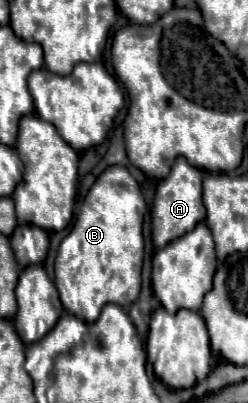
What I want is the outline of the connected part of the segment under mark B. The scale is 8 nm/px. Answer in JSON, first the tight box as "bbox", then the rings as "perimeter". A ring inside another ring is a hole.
{"bbox":[56,166,146,324],"perimeter":[[[124,166],[106,168],[94,186],[90,188],[86,200],[80,206],[72,232],[62,240],[56,256],[56,288],[64,308],[76,318],[92,324],[98,320],[104,304],[112,302],[118,306],[128,306],[136,302],[140,294],[140,274],[144,258],[144,240],[142,240],[142,220],[146,214],[146,202],[140,192],[138,182],[130,176]]]}

